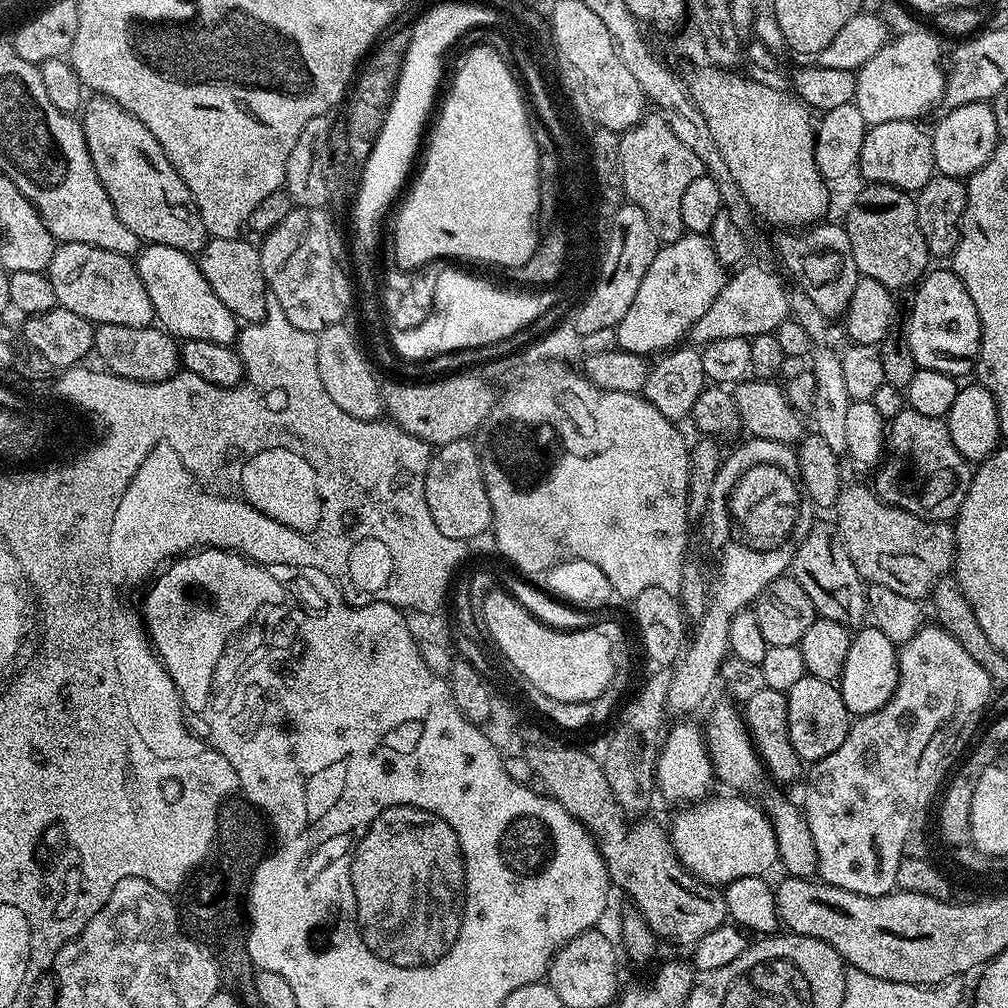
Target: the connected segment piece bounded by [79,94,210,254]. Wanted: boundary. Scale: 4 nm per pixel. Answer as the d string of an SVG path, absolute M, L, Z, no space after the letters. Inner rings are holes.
M99 94L93 95L85 103L79 122L84 128L86 146L90 150L98 182L102 182L118 218L122 218L122 226L126 226L126 230L134 230L136 237L145 245L161 244L189 254L203 252L210 239L208 231L186 182L182 182L162 146L158 146L158 138L154 138L154 134L150 134L150 130L146 130L146 126L142 126L134 114L122 110L122 106Z

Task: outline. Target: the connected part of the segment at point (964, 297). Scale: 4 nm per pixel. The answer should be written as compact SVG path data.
M944 268L937 272L929 271L915 285L916 297L912 300L906 343L919 367L963 378L967 372L969 375L975 369L976 361L980 359L978 310L974 306L974 298L970 298L966 286L962 286L956 273Z

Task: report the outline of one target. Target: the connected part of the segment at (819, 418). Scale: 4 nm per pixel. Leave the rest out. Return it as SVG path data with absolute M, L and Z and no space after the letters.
M796 290L790 296L790 312L794 319L799 322L806 334L810 334L813 347L810 353L810 370L816 378L816 389L814 390L814 402L810 409L810 424L814 427L815 435L821 436L826 442L826 446L830 446L830 450L834 450L838 454L847 453L846 446L846 410L850 403L846 394L846 382L842 379L842 362L840 361L840 352L832 348L820 348L820 343L828 336L829 321L818 310L818 306L814 306L814 302L810 302L810 298L802 290Z

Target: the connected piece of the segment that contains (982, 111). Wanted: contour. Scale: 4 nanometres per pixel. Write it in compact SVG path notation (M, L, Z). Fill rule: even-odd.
M970 102L966 106L947 109L944 117L931 129L936 172L941 176L967 178L973 176L994 154L1001 139L994 110L988 102Z

